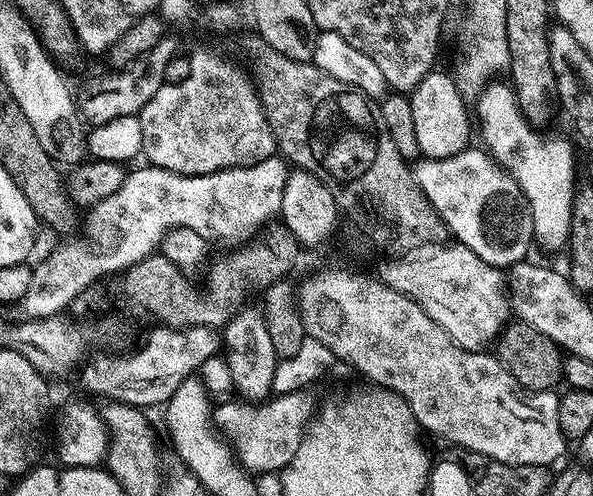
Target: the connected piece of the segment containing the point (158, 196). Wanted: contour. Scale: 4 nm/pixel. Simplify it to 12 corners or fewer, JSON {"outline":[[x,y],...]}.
{"outline":[[281,157],[206,175],[130,170],[19,302],[60,316],[174,228],[249,243],[280,216]]}

